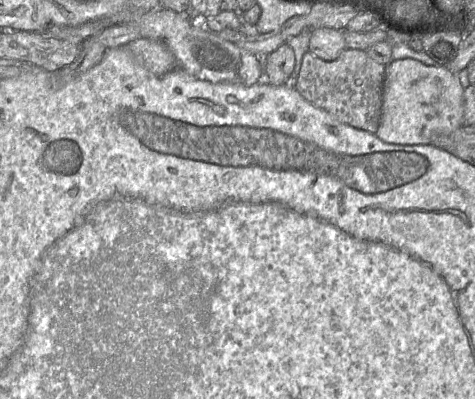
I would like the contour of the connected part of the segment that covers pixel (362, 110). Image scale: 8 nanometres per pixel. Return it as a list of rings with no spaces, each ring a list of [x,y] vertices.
[[[345,49],[332,61],[325,61],[308,51],[302,58],[301,68],[295,80],[295,89],[309,103],[326,111],[339,122],[375,134],[382,115],[386,66],[374,61],[360,49]]]

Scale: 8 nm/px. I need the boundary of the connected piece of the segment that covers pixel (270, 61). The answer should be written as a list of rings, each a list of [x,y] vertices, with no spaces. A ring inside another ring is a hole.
[[[285,43],[268,56],[263,57],[263,81],[279,86],[287,84],[295,66],[295,54]]]

